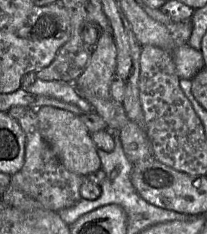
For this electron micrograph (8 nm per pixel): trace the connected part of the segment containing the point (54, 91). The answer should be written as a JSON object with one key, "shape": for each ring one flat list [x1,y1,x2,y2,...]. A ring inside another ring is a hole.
{"shape":[[37,79,34,84,22,89,35,95,53,97,60,101,73,104,85,113,94,112,92,105,80,95,73,83]]}

